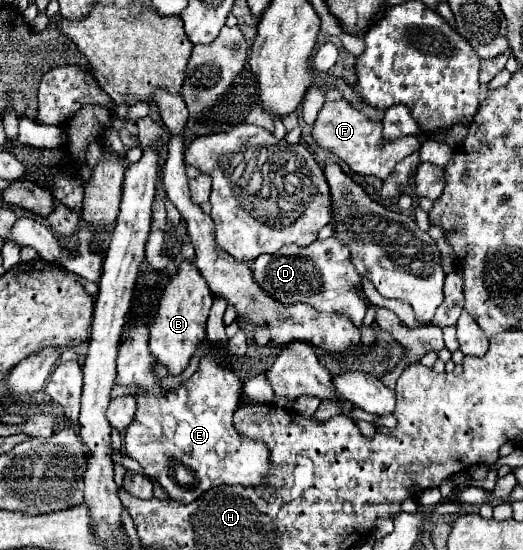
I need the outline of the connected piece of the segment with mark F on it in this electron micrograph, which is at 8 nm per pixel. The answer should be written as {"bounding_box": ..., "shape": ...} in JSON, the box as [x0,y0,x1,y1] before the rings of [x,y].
{"bounding_box":[312,90,420,180],"shape":[[[338,90],[326,92],[326,102],[322,110],[318,112],[318,120],[314,122],[312,136],[318,146],[324,150],[332,150],[342,162],[346,162],[354,172],[362,176],[376,176],[380,180],[386,180],[398,162],[402,162],[412,152],[420,150],[420,140],[416,136],[404,136],[394,142],[382,140],[378,134],[374,134],[374,122],[354,110]]]}

